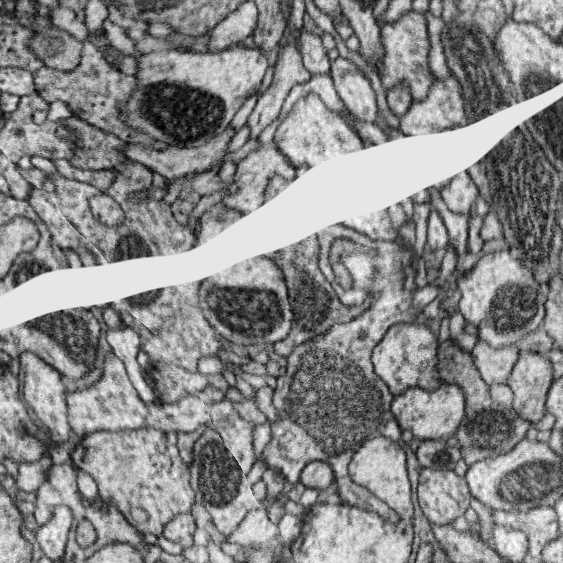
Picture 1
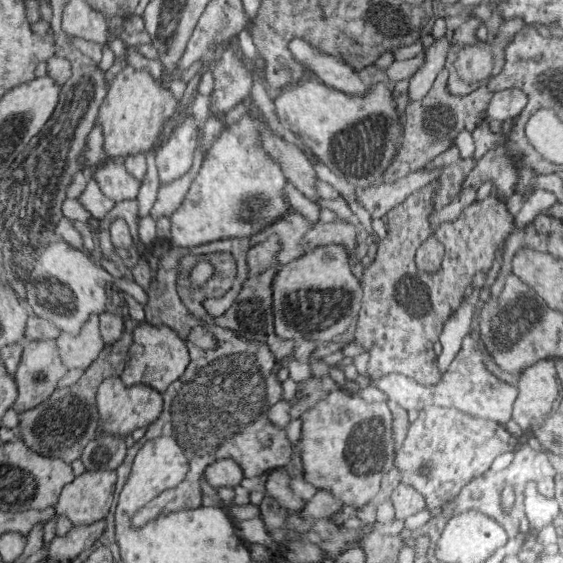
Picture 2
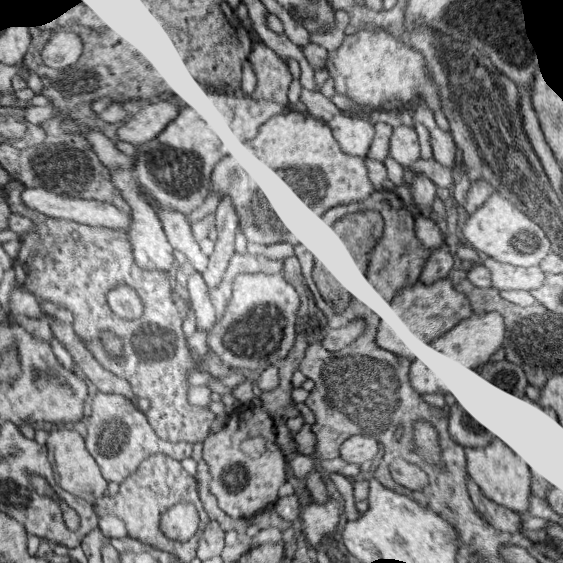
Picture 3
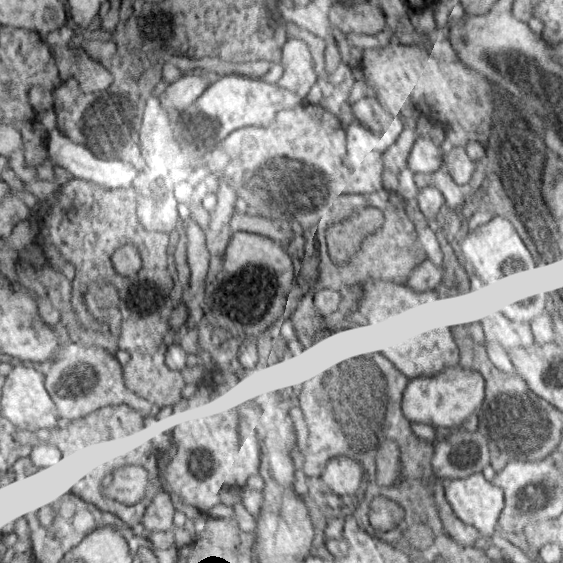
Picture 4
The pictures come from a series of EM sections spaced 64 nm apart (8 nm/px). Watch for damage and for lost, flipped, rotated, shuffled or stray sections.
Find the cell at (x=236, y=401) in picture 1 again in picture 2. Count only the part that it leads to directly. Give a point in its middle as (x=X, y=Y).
(x=315, y=389)

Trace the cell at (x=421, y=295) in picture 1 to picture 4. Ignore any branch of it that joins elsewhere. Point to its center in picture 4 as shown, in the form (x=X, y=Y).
(x=499, y=254)

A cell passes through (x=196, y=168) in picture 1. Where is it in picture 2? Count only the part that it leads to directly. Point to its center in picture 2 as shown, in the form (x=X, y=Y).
(x=378, y=199)

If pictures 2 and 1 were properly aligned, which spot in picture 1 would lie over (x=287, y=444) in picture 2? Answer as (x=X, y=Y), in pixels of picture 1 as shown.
(x=268, y=447)

